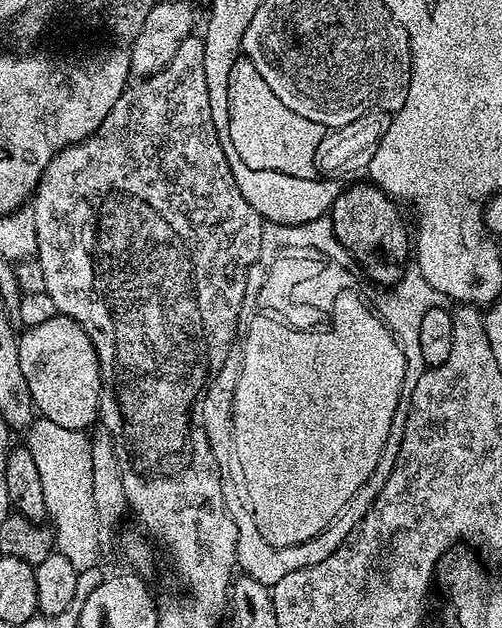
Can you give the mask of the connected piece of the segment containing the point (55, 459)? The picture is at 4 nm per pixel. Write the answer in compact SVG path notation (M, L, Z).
M41 415L35 416L25 437L25 448L32 451L32 459L39 470L44 507L54 530L56 552L64 555L64 559L80 571L95 568L99 564L98 552L102 549L104 529L98 524L96 503L92 503L90 437L81 429L60 427L60 423L52 423L52 419Z

